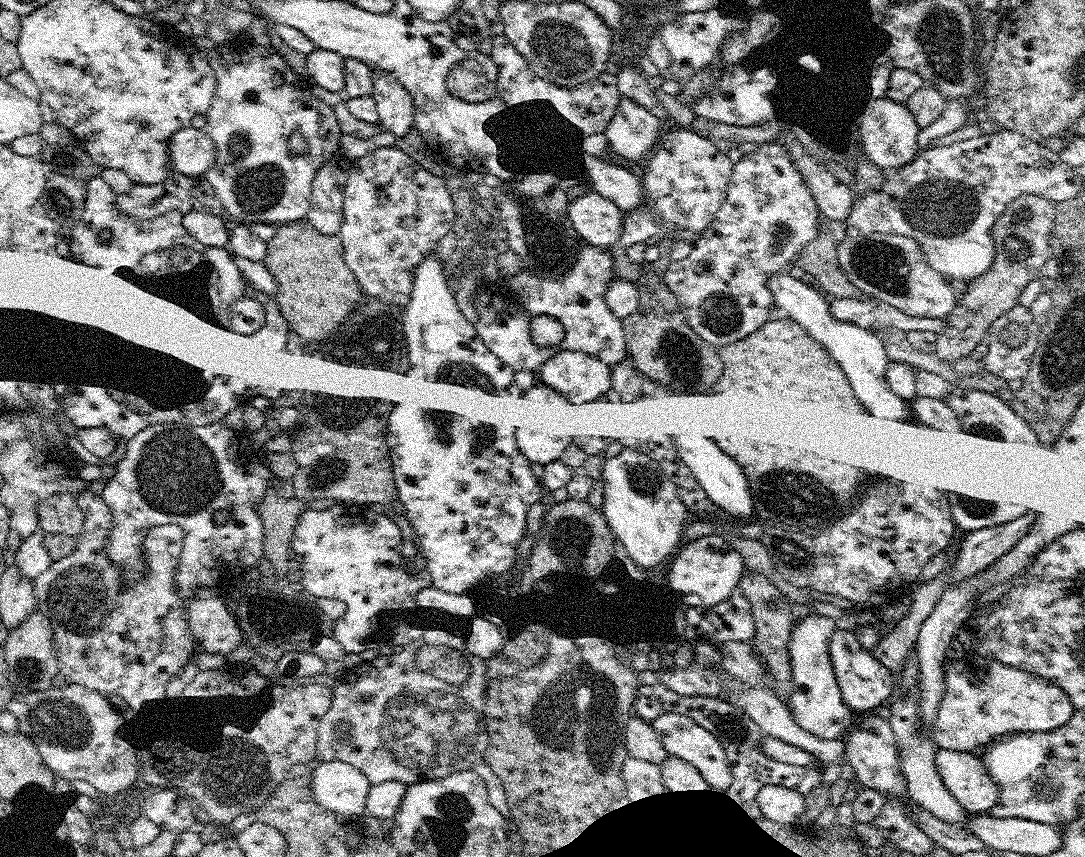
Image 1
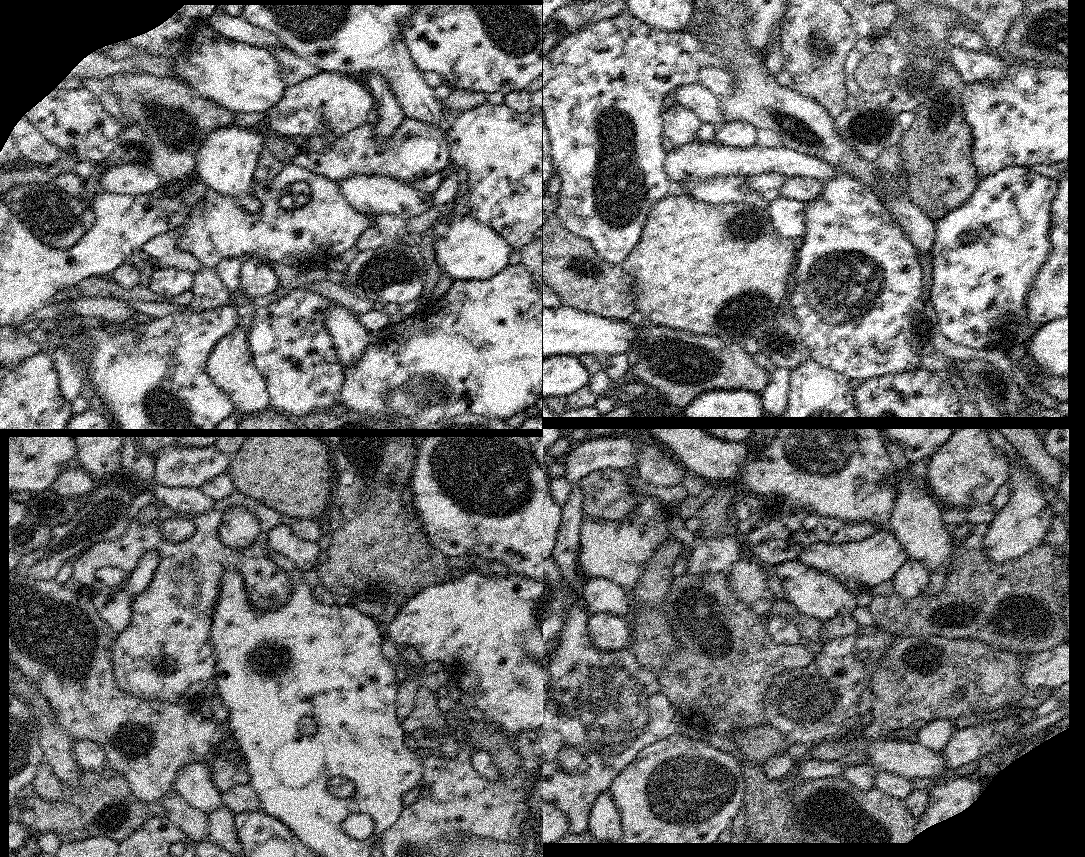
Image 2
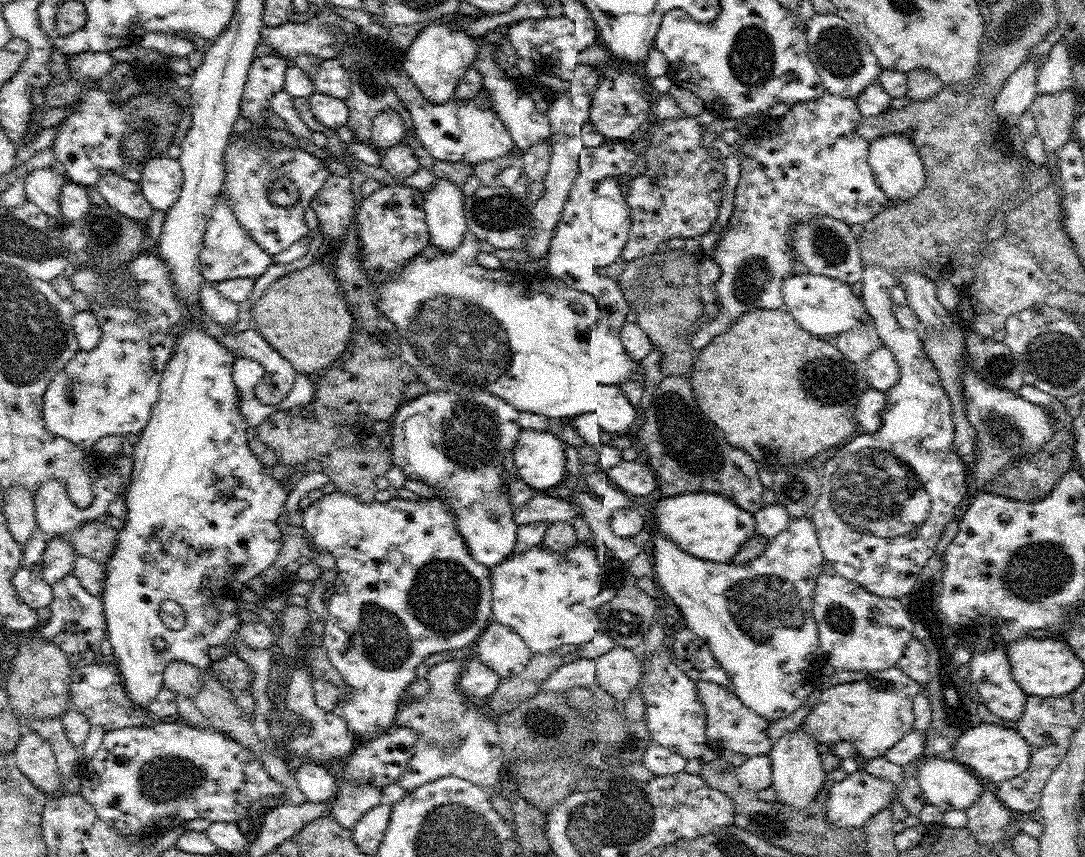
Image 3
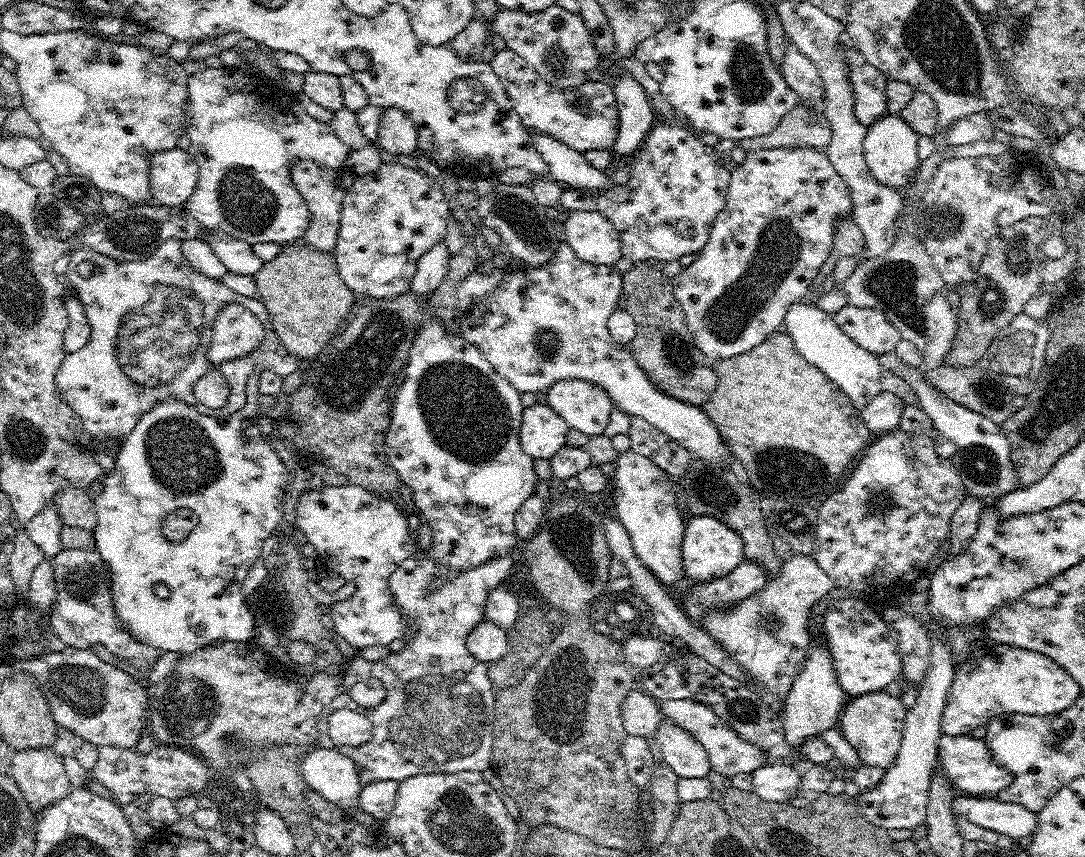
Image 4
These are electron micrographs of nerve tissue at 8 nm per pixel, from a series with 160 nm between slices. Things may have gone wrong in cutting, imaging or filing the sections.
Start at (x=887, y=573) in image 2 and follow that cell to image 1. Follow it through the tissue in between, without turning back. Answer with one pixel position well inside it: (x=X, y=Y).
(x=682, y=737)

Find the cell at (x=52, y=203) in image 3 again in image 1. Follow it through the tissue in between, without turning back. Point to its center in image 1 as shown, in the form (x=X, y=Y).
(x=1, y=110)

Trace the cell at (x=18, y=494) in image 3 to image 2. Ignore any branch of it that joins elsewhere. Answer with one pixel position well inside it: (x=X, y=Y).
(x=193, y=822)

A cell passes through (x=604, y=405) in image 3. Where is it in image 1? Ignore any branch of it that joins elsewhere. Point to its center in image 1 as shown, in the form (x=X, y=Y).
(x=584, y=379)

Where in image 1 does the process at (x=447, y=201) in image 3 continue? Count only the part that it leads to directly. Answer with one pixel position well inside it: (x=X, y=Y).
(x=466, y=486)

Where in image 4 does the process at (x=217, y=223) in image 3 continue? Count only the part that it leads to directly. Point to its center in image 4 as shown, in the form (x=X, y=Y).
(x=237, y=255)

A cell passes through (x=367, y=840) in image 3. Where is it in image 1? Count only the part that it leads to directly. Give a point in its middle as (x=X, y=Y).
(x=384, y=801)

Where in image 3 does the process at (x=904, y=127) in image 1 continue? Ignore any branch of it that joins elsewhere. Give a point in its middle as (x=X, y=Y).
(x=900, y=172)

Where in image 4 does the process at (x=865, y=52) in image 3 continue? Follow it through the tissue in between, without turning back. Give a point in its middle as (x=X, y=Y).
(x=876, y=207)

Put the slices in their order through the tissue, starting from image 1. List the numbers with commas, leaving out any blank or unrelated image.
1, 4, 2, 3

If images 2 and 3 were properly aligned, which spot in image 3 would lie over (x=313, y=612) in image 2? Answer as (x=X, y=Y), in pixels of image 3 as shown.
(x=246, y=450)

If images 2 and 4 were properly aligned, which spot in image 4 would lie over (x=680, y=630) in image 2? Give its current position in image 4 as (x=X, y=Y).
(x=545, y=694)

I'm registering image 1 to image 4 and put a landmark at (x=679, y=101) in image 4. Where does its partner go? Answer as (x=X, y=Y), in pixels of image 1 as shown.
(x=681, y=90)

